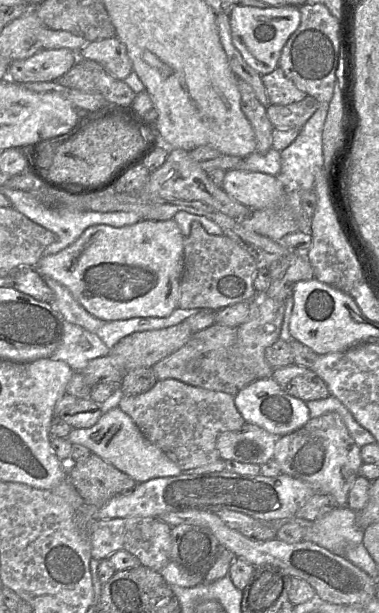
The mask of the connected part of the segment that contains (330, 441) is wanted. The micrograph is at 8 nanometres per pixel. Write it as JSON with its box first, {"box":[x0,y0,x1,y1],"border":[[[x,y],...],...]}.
{"box":[274,412,363,506],"border":[[[328,412],[310,418],[301,428],[280,436],[274,448],[274,460],[282,474],[311,485],[317,492],[330,495],[339,506],[347,506],[348,494],[363,461],[359,447],[350,436],[342,418],[336,412]]]}

